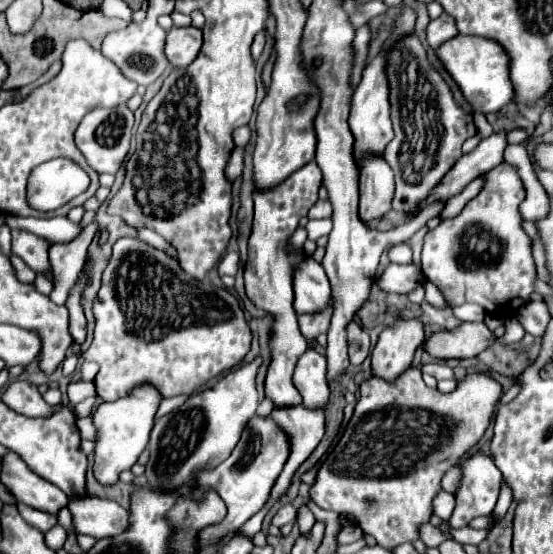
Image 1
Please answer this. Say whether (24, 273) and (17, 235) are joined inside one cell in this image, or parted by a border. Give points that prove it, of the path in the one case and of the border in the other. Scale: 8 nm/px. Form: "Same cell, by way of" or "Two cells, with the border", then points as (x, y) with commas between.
Two cells, with the border (12, 254), (15, 254), (16, 256), (22, 258), (22, 260), (24, 260), (24, 262), (26, 262), (26, 264), (37, 273)

